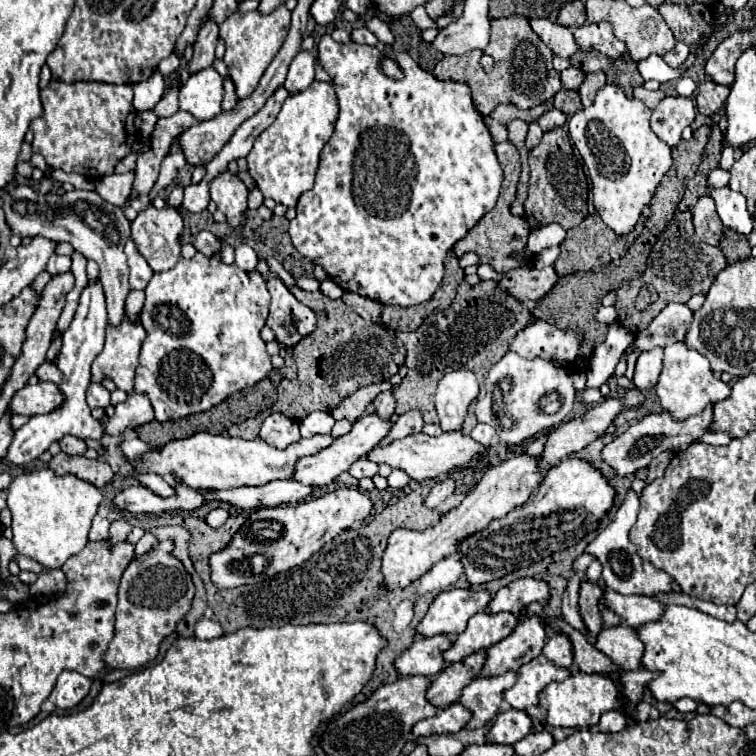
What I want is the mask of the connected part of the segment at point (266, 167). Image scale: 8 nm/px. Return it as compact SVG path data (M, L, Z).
M314 81L306 91L290 95L284 101L276 121L256 139L252 151L246 157L248 173L254 177L264 197L270 197L286 207L294 207L298 197L314 185L318 157L334 133L336 117L338 97L330 83Z

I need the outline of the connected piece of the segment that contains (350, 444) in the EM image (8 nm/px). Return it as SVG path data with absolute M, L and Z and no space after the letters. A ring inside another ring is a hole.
M364 415L360 417L354 425L352 425L352 431L334 439L332 445L328 445L324 451L318 451L316 455L308 455L304 459L300 459L300 463L296 463L296 471L292 475L294 481L300 481L304 485L316 485L316 487L326 487L330 485L340 473L348 471L348 467L352 465L352 461L356 461L358 457L366 455L368 451L372 451L372 447L382 439L386 437L386 433L390 431L392 427L392 421L384 421L380 419L378 415Z

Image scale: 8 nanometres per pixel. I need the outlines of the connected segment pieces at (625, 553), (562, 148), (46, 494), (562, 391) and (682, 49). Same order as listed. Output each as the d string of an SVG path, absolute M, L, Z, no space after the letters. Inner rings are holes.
M628 489L626 499L614 507L610 511L610 523L606 525L606 529L602 529L588 545L586 545L586 553L594 555L600 563L602 563L602 577L606 581L606 585L610 589L614 589L616 593L622 595L656 595L656 593L664 593L664 591L672 591L676 587L676 581L664 573L654 569L648 561L644 561L634 549L634 545L630 543L628 531L632 529L632 525L636 523L638 517L638 495L634 493L634 489Z
M562 127L546 131L540 145L530 151L530 193L524 203L526 221L532 229L540 229L548 223L558 223L564 229L572 229L588 215L586 201L586 175L582 163L574 155L568 133Z
M50 469L16 477L8 487L8 509L12 513L12 541L20 555L26 555L48 569L60 569L66 559L80 553L88 543L92 517L98 511L102 493L74 475L56 477Z
M508 351L496 365L492 365L484 381L484 397L476 399L474 413L480 423L488 423L496 429L502 443L518 445L536 433L560 425L572 411L574 399L576 391L566 369L544 359L524 359L514 351ZM504 379L510 383L508 391L504 391Z
M678 41L676 47L664 55L664 61L666 61L670 67L680 67L680 65L688 59L688 55L690 55L688 45L682 43L682 41Z

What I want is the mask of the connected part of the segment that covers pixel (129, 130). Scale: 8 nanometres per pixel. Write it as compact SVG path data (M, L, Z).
M52 79L44 89L40 89L40 99L44 113L30 123L34 133L32 149L38 151L52 169L62 169L66 173L78 171L94 181L102 175L114 173L114 165L124 159L138 141L132 85L128 83L64 83Z

